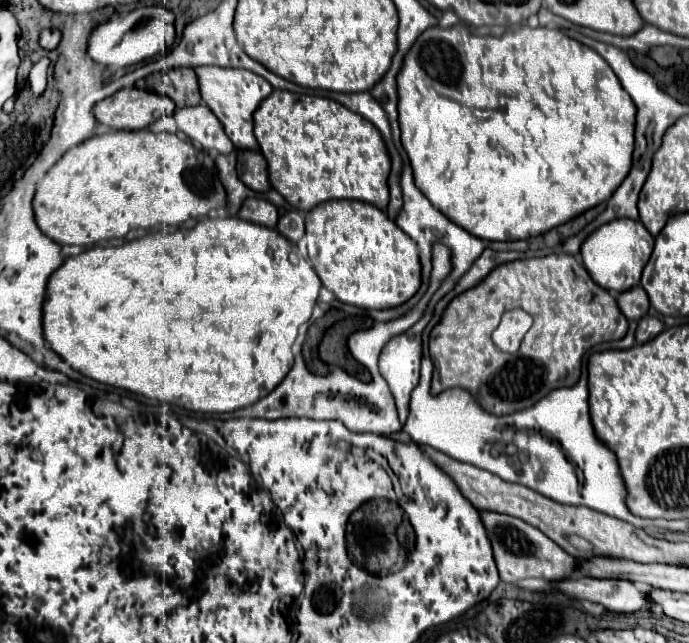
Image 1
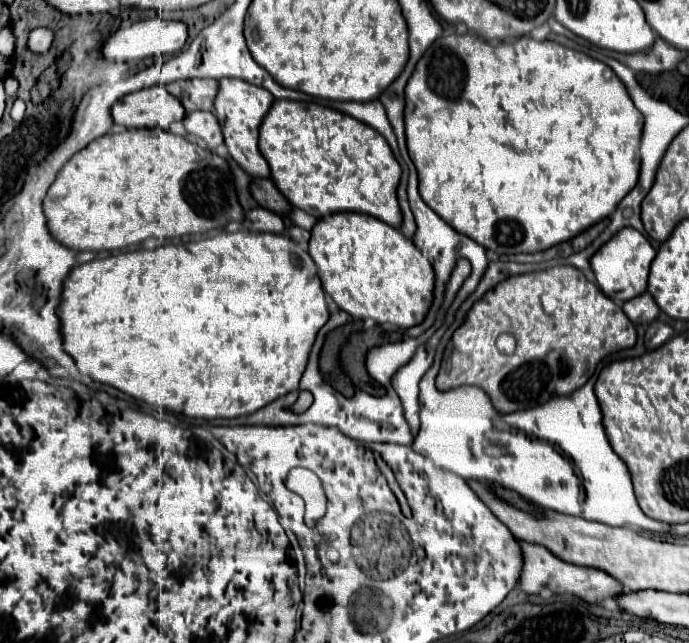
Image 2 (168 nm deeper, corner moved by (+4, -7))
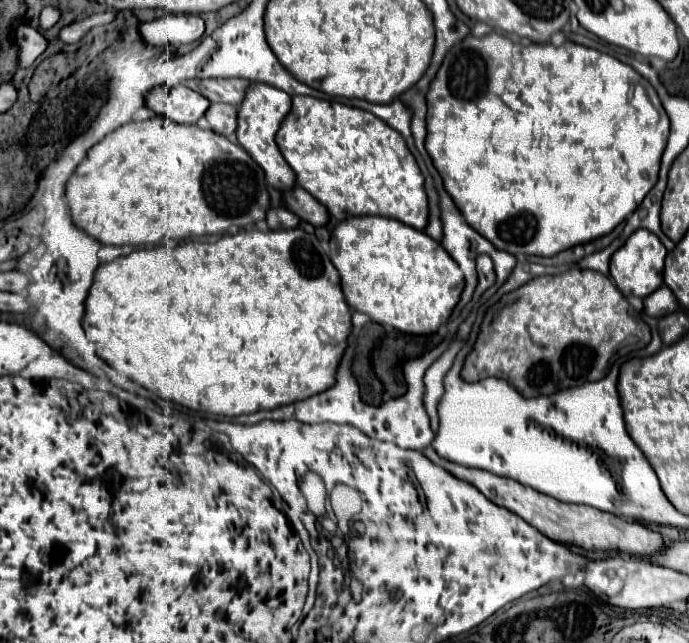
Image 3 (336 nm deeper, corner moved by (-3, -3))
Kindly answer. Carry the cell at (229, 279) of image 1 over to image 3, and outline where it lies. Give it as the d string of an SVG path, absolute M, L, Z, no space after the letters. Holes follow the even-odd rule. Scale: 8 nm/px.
M281 229L281 231L241 231L237 235L221 237L215 243L185 243L177 247L155 247L155 249L139 249L127 257L119 257L111 263L103 263L97 273L95 281L89 289L89 297L85 303L85 317L83 329L91 339L95 351L101 359L111 363L117 371L125 373L135 383L143 385L145 389L157 393L163 399L175 401L193 411L205 411L213 415L227 415L237 417L243 413L255 413L261 409L275 409L281 405L289 405L295 401L303 401L307 397L319 395L335 385L335 371L339 361L349 345L351 333L351 309L345 301L341 289L341 277L327 255L327 269L325 269L325 249L321 247L315 235L305 233L303 229Z

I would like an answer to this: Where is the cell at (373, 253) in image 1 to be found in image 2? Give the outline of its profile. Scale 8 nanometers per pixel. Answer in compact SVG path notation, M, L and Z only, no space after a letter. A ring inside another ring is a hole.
M332 213L316 221L310 231L308 253L318 269L324 291L334 303L352 317L374 319L376 323L392 323L396 327L412 327L424 319L432 303L434 275L430 261L406 239L398 229L384 225L380 219L364 213Z

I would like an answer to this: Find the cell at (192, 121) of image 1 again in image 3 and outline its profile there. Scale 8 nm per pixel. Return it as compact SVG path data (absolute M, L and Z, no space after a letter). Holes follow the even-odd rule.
M211 103L205 117L211 123L211 129L225 135L225 137L231 137L237 129L237 107L235 105Z

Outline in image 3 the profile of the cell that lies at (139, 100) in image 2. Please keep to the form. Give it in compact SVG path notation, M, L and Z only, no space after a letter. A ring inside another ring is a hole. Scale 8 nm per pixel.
M161 85L147 95L149 109L177 123L197 123L205 115L209 105L211 101L185 85L177 85L173 89Z

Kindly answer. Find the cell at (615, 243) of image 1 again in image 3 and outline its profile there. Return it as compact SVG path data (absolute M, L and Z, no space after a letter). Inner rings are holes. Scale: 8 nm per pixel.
M639 229L613 255L613 259L611 259L611 277L613 277L615 285L621 289L621 293L625 297L635 295L635 297L645 299L645 297L649 297L663 283L665 255L667 255L667 249L659 241L659 237L651 235L651 231L647 231L647 229Z

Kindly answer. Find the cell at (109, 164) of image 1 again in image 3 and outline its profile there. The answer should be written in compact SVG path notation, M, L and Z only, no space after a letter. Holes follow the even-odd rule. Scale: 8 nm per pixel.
M153 115L147 121L137 121L137 123L127 123L103 137L89 153L87 157L79 163L75 169L75 175L71 177L71 183L67 183L67 201L71 203L71 215L75 215L75 223L83 227L91 237L99 239L105 245L149 245L149 243L159 243L163 239L187 239L193 235L213 235L219 231L227 231L229 227L245 227L245 225L255 225L257 221L265 219L265 213L271 205L267 183L263 181L265 173L259 167L259 177L257 177L257 163L251 159L251 155L237 143L231 143L227 137L211 131L211 129L201 129L197 125L179 125L163 115Z

